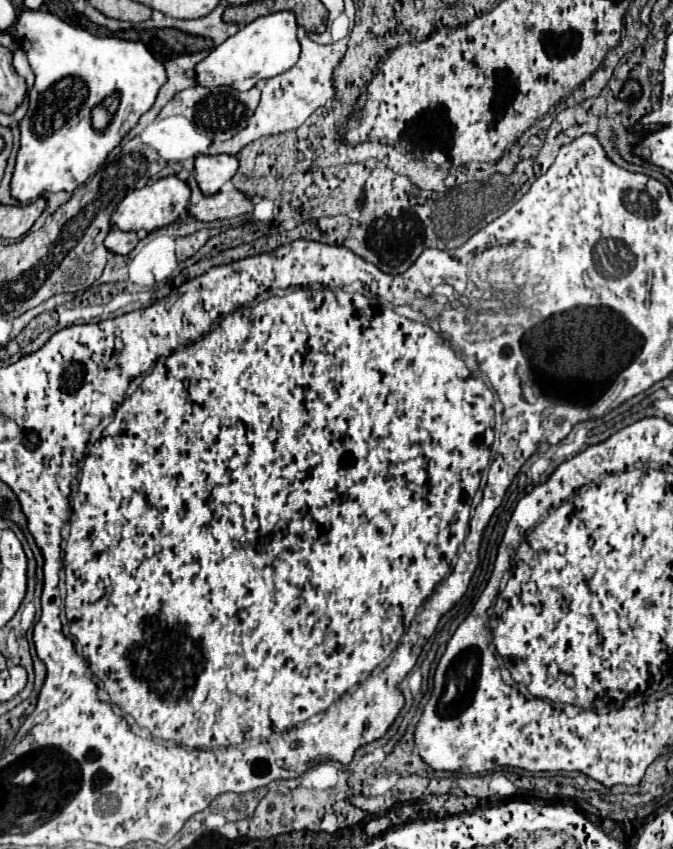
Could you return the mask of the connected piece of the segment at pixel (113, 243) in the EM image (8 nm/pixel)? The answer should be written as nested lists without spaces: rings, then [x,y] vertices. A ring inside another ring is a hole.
[[[111,229],[111,233],[105,239],[105,247],[111,253],[117,253],[117,255],[129,255],[135,249],[137,241],[139,239],[137,239],[137,235],[133,231],[125,233],[125,231],[119,231],[119,229]]]

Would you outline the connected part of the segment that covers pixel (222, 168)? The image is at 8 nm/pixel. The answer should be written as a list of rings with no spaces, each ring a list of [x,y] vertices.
[[[199,155],[195,159],[195,179],[203,195],[215,195],[221,185],[233,179],[237,167],[239,161],[233,155]]]

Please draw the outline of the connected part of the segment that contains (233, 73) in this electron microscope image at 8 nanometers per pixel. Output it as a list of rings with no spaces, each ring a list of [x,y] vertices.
[[[291,11],[263,15],[245,27],[241,27],[233,37],[217,45],[197,67],[197,81],[205,87],[229,85],[237,91],[249,91],[261,79],[271,79],[279,73],[289,71],[301,53],[297,39],[297,21]]]

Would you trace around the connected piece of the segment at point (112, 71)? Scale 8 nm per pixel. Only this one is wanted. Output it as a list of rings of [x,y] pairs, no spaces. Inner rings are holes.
[[[25,9],[15,25],[15,39],[27,53],[35,73],[35,85],[29,91],[29,111],[21,121],[21,147],[11,179],[11,195],[21,201],[33,201],[45,191],[73,191],[105,163],[107,155],[121,143],[121,139],[137,125],[139,117],[147,113],[159,89],[167,81],[163,63],[159,63],[149,49],[139,41],[125,41],[119,37],[95,37],[81,27],[73,27],[49,11]],[[111,99],[111,117],[105,127],[93,125],[93,109]]]

